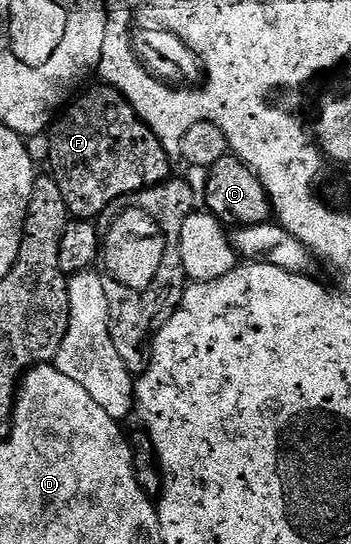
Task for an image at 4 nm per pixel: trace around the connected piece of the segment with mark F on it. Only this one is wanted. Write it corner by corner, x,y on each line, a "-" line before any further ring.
97,86
91,91
83,90
48,131
49,170
56,185
60,185
60,193
64,193
66,207
73,218
91,221
97,220
101,211
109,212
126,196
165,183
172,175
167,144
152,133
116,88

